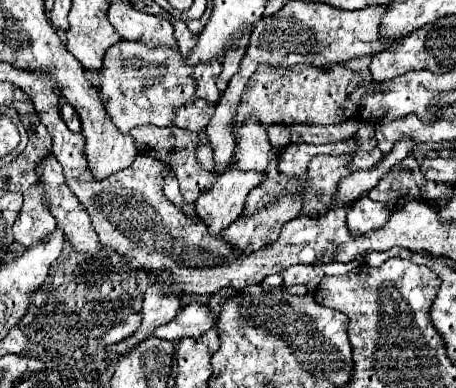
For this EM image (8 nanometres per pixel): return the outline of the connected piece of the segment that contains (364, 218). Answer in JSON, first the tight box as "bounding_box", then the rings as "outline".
{"bounding_box":[347,196,391,234],"outline":[[[367,196],[359,198],[349,206],[347,224],[351,234],[365,234],[369,230],[377,230],[389,218],[391,210],[383,202],[373,202]]]}

